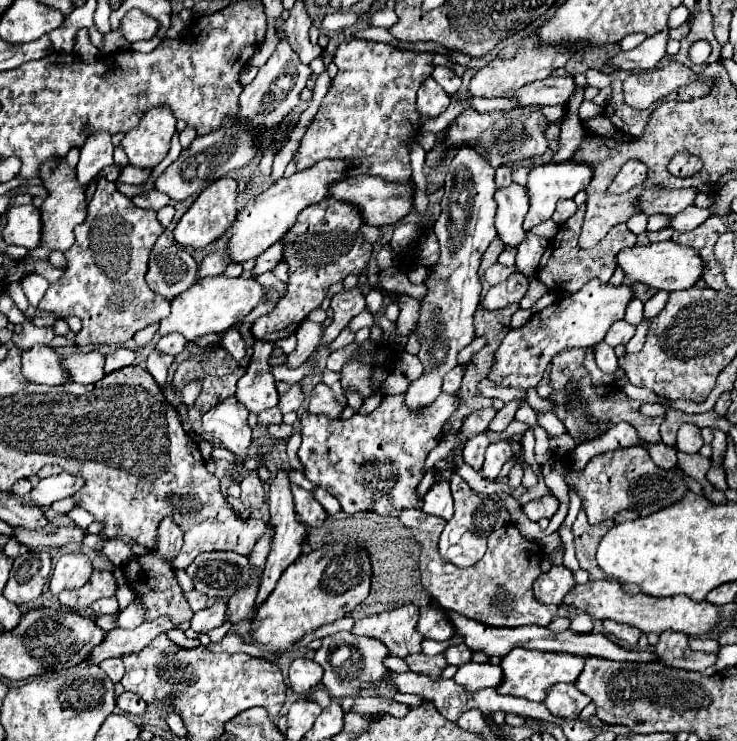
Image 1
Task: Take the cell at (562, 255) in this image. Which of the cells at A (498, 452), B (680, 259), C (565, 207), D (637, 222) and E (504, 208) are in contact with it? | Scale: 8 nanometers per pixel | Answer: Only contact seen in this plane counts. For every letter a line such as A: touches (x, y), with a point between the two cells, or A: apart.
A: apart
B: touches (621, 250)
C: touches (570, 217)
D: touches (630, 229)
E: apart

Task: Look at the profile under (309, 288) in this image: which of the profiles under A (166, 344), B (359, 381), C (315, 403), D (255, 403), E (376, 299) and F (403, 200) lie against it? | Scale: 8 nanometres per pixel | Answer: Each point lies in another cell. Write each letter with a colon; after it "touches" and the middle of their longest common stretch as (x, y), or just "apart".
A: apart
B: apart
C: apart
D: touches (265, 340)
E: apart
F: touches (351, 205)

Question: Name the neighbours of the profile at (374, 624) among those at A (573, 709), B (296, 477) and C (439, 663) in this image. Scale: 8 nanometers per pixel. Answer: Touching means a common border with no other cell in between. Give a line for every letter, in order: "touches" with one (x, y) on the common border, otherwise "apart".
A: apart
B: apart
C: touches (411, 654)

